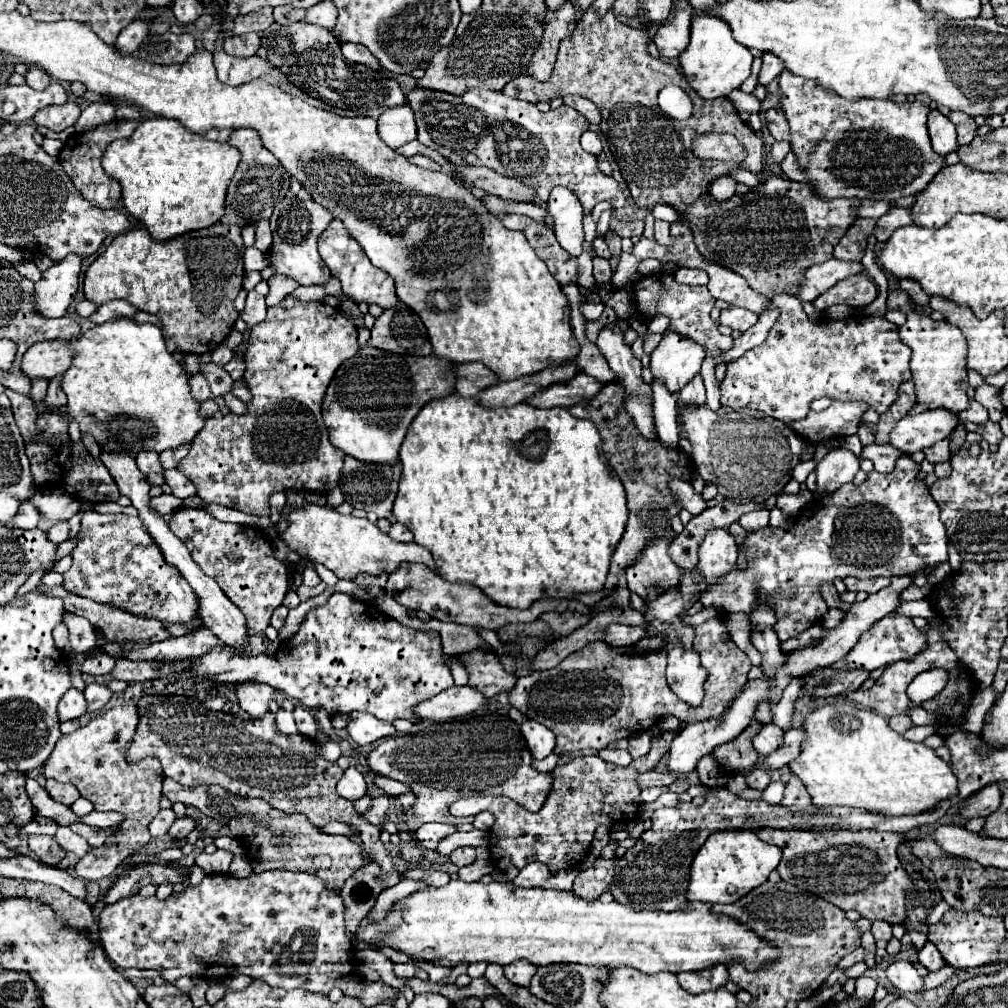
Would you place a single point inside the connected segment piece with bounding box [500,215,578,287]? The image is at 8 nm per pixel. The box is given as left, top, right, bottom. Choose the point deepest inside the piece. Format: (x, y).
(562, 265)

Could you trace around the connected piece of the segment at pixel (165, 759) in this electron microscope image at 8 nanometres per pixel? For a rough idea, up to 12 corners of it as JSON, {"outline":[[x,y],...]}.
{"outline":[[144,695],[128,763],[220,785],[316,827],[352,823],[398,873],[380,829],[336,793],[342,769],[304,735],[196,697]]}

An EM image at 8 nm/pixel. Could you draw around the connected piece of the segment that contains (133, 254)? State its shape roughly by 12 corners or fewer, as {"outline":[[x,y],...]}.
{"outline":[[216,223],[118,235],[84,295],[154,313],[170,353],[212,353],[238,317],[244,245]]}

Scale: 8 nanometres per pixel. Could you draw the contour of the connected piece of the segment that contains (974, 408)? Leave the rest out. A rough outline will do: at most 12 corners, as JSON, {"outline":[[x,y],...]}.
{"outline":[[972,401],[966,411],[958,415],[962,421],[984,425],[988,421],[988,411]]}

